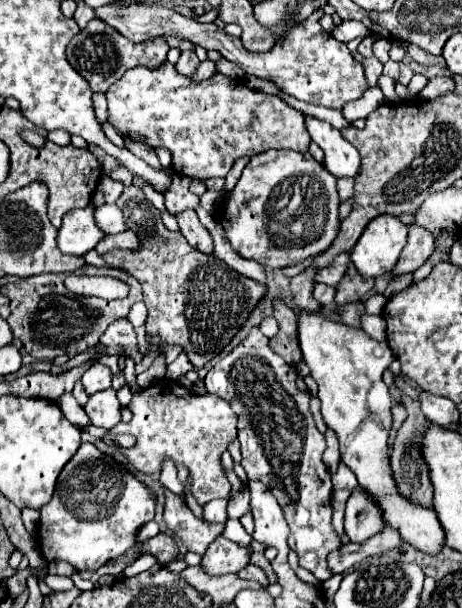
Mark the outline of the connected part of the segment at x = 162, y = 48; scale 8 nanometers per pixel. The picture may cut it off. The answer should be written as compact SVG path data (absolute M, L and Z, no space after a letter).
M92 19L68 45L66 55L70 65L82 75L86 77L86 81L90 83L90 87L96 93L106 93L108 87L118 81L128 69L144 65L144 67L160 67L166 61L168 55L168 43L164 37L154 37L152 41L142 41L142 43L134 43L128 41L124 35L120 35L116 29L112 29L108 23L100 21L100 19Z

